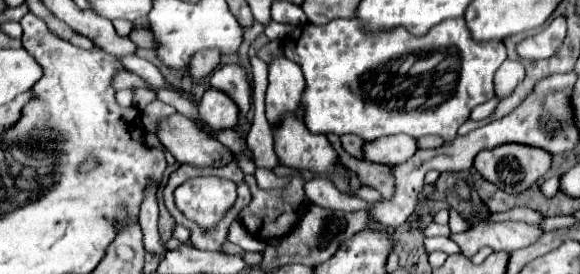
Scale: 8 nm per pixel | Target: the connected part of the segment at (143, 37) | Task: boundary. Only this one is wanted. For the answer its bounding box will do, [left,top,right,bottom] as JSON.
[129,27,153,49]

